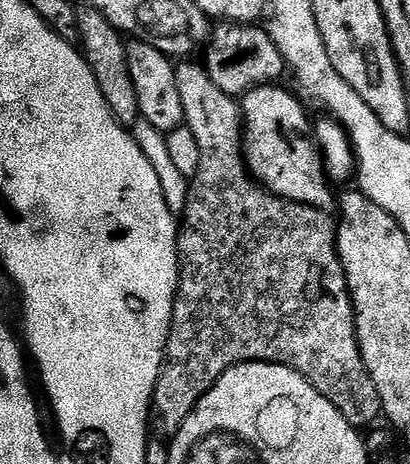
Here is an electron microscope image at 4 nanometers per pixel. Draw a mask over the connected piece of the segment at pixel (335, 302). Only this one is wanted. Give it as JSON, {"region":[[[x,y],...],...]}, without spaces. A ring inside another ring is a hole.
{"region":[[[182,61],[176,67],[176,89],[180,89],[180,102],[184,104],[184,126],[192,129],[196,136],[196,142],[200,144],[200,173],[189,180],[190,192],[186,202],[186,213],[180,223],[178,233],[178,291],[174,295],[174,316],[170,322],[170,336],[166,342],[166,357],[162,360],[162,372],[156,381],[156,389],[152,400],[152,427],[159,436],[172,437],[184,425],[188,413],[196,409],[200,397],[216,385],[216,381],[228,369],[232,369],[241,363],[279,363],[290,367],[296,373],[300,373],[313,385],[344,417],[350,424],[359,429],[366,429],[371,426],[374,418],[382,415],[382,402],[378,396],[376,385],[372,385],[370,375],[366,372],[366,366],[362,360],[362,354],[358,348],[358,331],[354,327],[354,306],[350,300],[348,281],[344,273],[344,265],[338,256],[338,241],[336,238],[336,223],[331,212],[312,209],[308,205],[300,205],[296,201],[282,199],[266,190],[246,166],[244,154],[244,124],[242,122],[242,108],[235,96],[224,93],[208,77],[205,66],[201,62]]]}

